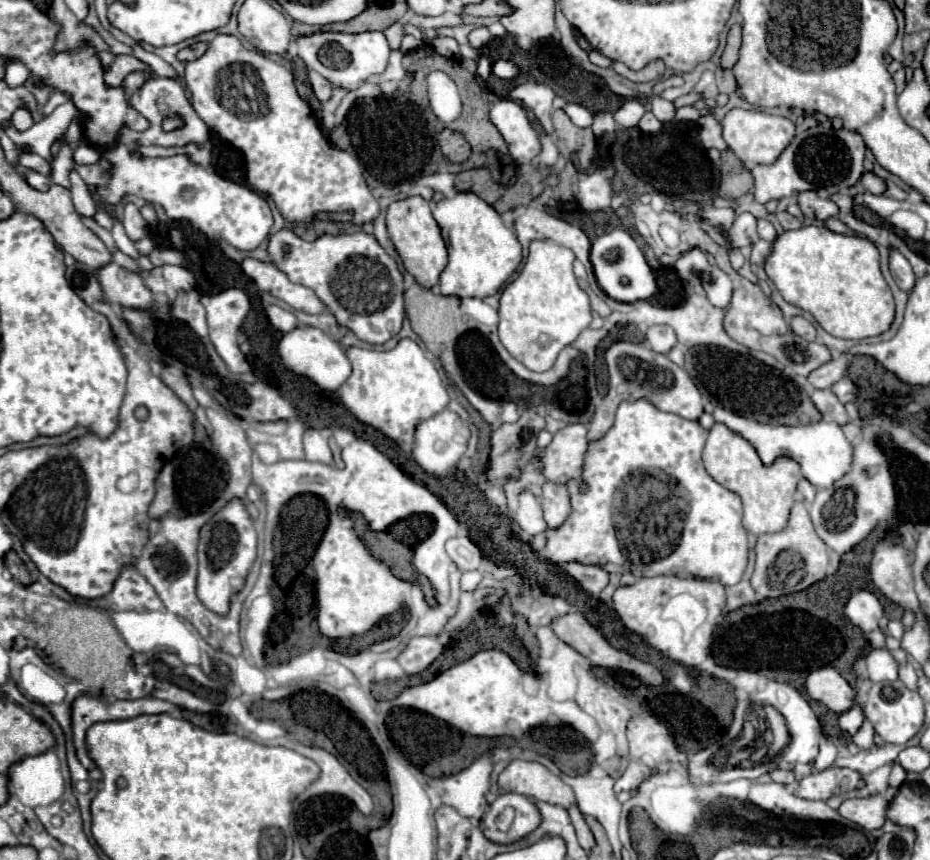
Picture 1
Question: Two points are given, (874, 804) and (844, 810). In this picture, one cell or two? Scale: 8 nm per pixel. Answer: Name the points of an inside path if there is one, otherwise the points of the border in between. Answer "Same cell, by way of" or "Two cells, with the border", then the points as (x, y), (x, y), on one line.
Same cell, by way of (859, 802)

